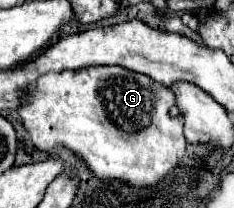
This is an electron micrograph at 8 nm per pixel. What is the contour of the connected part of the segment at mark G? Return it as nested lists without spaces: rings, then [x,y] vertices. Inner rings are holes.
[[[115,65],[43,75],[19,115],[39,151],[51,155],[59,153],[59,149],[67,149],[75,157],[83,159],[91,175],[101,181],[117,179],[137,189],[153,189],[165,179],[165,175],[181,165],[185,155],[187,141],[183,135],[183,115],[171,115],[175,105],[175,93],[165,85],[159,85],[147,75]]]

